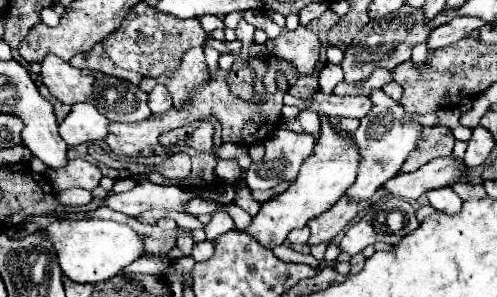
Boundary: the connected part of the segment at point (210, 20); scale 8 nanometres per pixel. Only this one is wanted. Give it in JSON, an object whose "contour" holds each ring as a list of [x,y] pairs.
{"contour":[[[202,16],[202,18],[200,18],[200,26],[202,26],[206,32],[212,32],[212,30],[216,29],[224,30],[225,28],[223,21],[217,16]]]}

